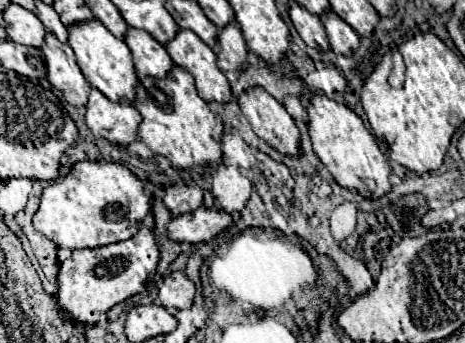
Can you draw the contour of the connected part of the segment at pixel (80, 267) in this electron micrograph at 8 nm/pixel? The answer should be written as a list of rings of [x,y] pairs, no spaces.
[[[139,225],[139,233],[127,241],[95,247],[75,249],[69,259],[59,267],[57,275],[57,303],[61,313],[75,323],[95,323],[97,315],[107,313],[113,305],[145,291],[149,279],[153,279],[159,263],[159,241],[153,227]]]

